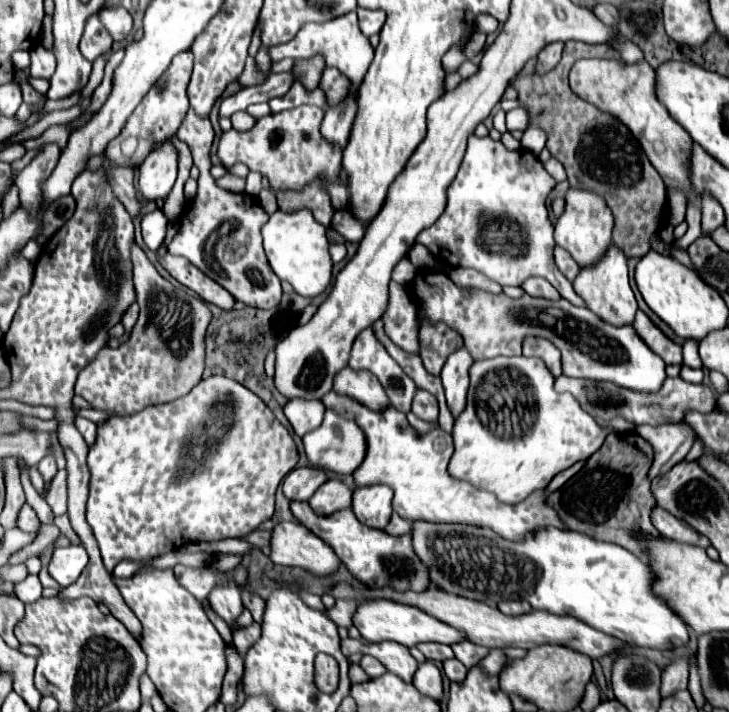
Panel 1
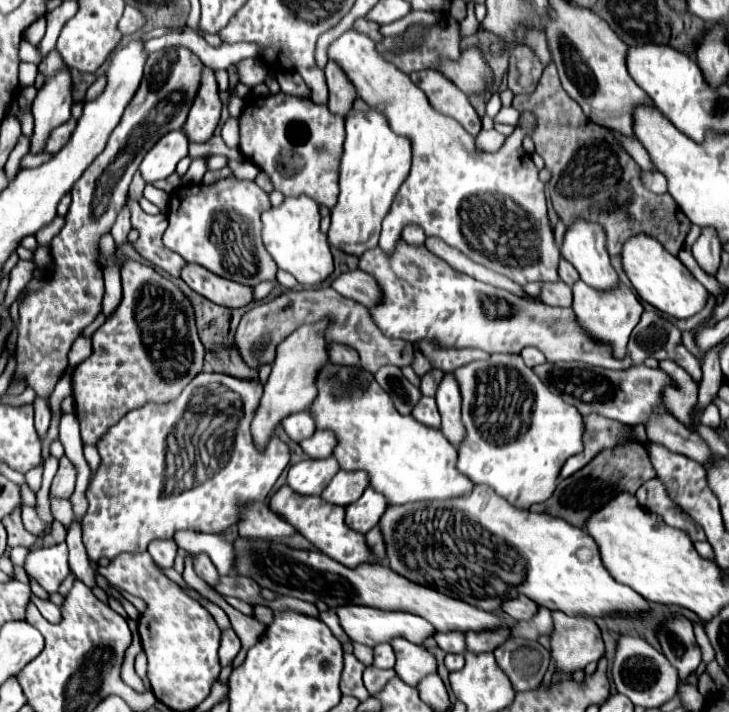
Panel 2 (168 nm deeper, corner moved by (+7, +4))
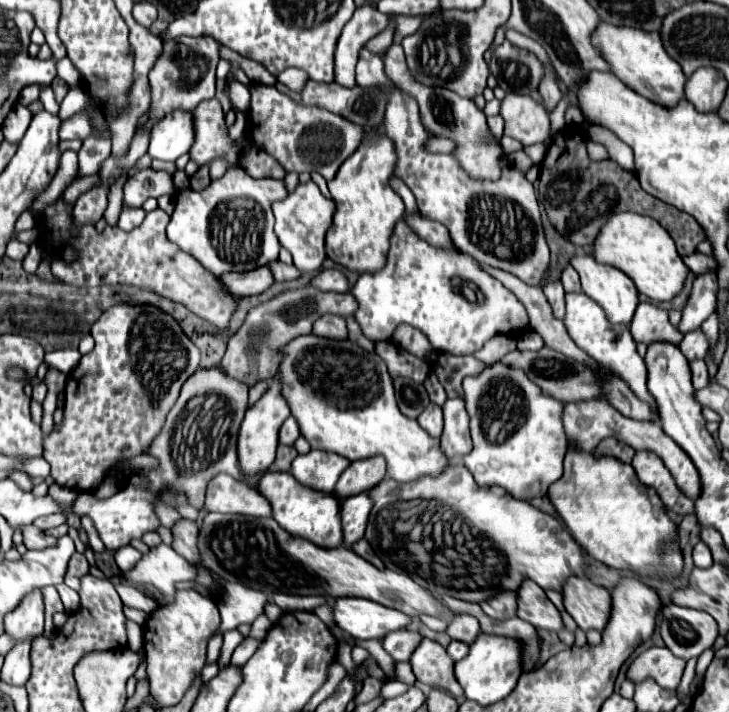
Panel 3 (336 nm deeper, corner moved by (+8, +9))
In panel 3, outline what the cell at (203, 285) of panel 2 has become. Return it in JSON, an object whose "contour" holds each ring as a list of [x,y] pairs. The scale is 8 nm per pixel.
{"contour":[[[266,265],[254,271],[246,271],[246,273],[226,273],[222,275],[222,283],[236,297],[242,297],[242,295],[250,297],[250,295],[264,293],[274,283],[274,275],[270,267]]]}

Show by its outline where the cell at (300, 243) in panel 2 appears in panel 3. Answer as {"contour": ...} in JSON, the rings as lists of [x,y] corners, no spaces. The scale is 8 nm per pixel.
{"contour":[[[308,181],[308,183],[300,183],[284,201],[276,201],[272,205],[272,211],[276,217],[274,231],[280,239],[280,245],[292,253],[294,265],[302,273],[316,273],[326,259],[324,237],[334,217],[334,199],[324,197],[318,185],[314,181]]]}

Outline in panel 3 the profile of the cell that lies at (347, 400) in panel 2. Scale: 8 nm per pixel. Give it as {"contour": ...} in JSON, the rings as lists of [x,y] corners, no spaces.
{"contour":[[[310,333],[302,339],[290,341],[286,345],[286,351],[282,351],[278,377],[282,383],[282,397],[286,399],[294,419],[298,419],[298,427],[306,441],[312,445],[312,449],[332,451],[350,461],[374,457],[376,453],[380,453],[386,457],[388,463],[386,477],[400,483],[414,481],[422,475],[436,477],[450,463],[440,451],[440,441],[432,439],[418,425],[416,419],[410,419],[400,413],[386,363],[376,353],[364,351],[350,339],[322,339]]]}

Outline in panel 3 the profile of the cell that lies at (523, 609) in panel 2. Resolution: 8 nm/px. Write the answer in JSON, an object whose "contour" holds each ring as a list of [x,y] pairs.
{"contour":[[[526,579],[520,585],[520,595],[518,595],[518,611],[516,615],[536,629],[546,629],[546,631],[562,631],[562,615],[554,607],[554,603],[546,597],[542,587],[538,587],[534,581]]]}

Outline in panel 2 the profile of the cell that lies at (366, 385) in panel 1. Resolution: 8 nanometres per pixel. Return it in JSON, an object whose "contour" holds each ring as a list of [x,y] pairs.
{"contour":[[[331,342],[329,346],[329,354],[331,354],[331,362],[333,364],[343,364],[343,366],[359,366],[359,354],[345,344],[339,342]]]}

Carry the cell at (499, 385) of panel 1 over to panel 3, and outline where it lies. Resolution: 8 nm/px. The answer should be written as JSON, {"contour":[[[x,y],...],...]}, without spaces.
{"contour":[[[502,363],[486,367],[478,377],[464,379],[464,401],[470,415],[470,433],[474,441],[472,453],[464,457],[464,465],[470,469],[480,485],[498,485],[516,499],[530,499],[546,495],[550,483],[562,477],[562,461],[568,449],[566,433],[562,425],[562,403],[546,397],[538,387],[520,371]]]}

